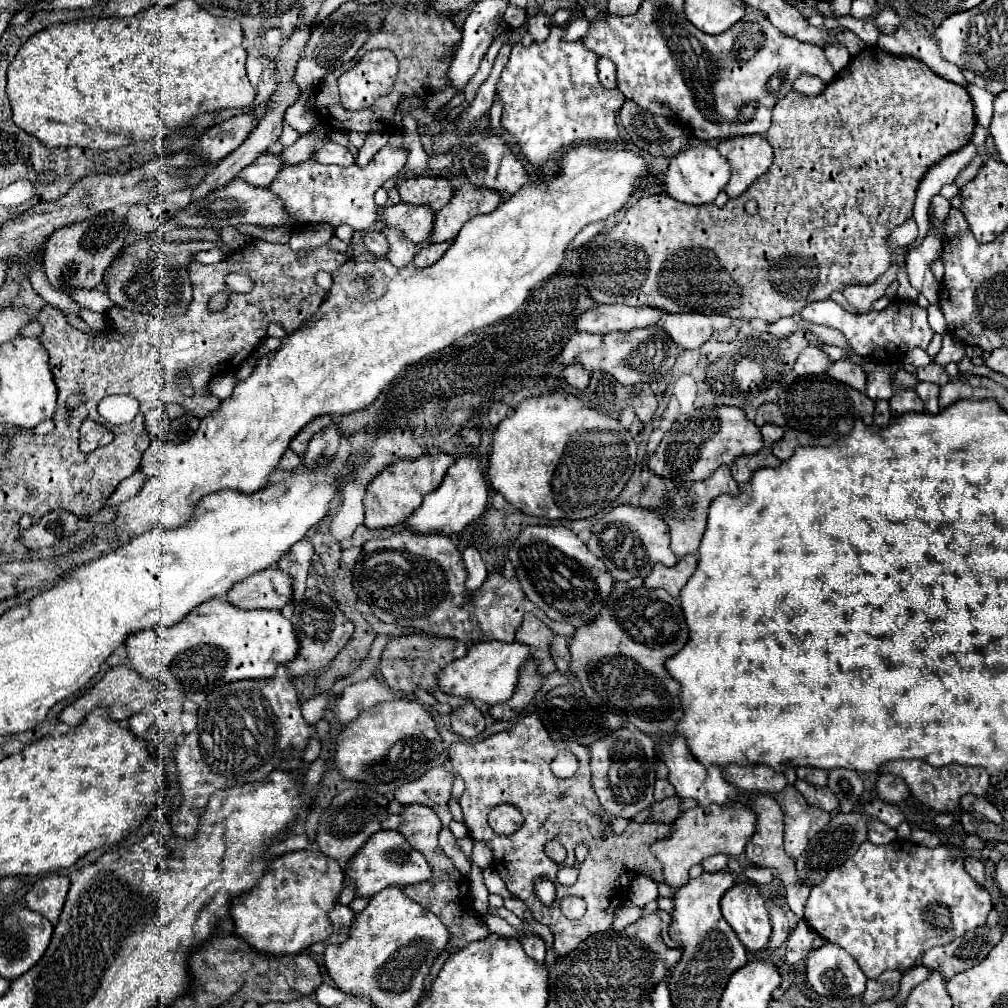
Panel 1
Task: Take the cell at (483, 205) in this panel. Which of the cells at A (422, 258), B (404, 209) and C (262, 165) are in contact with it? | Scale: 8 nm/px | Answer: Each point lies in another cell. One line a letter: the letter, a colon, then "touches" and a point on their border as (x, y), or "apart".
A: touches (439, 241)
B: touches (433, 227)
C: apart

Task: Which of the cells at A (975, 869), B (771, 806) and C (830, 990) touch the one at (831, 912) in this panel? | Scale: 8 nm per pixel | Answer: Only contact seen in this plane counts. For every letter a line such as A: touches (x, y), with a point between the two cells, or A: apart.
A: touches (969, 874)
B: touches (805, 902)
C: touches (849, 955)

